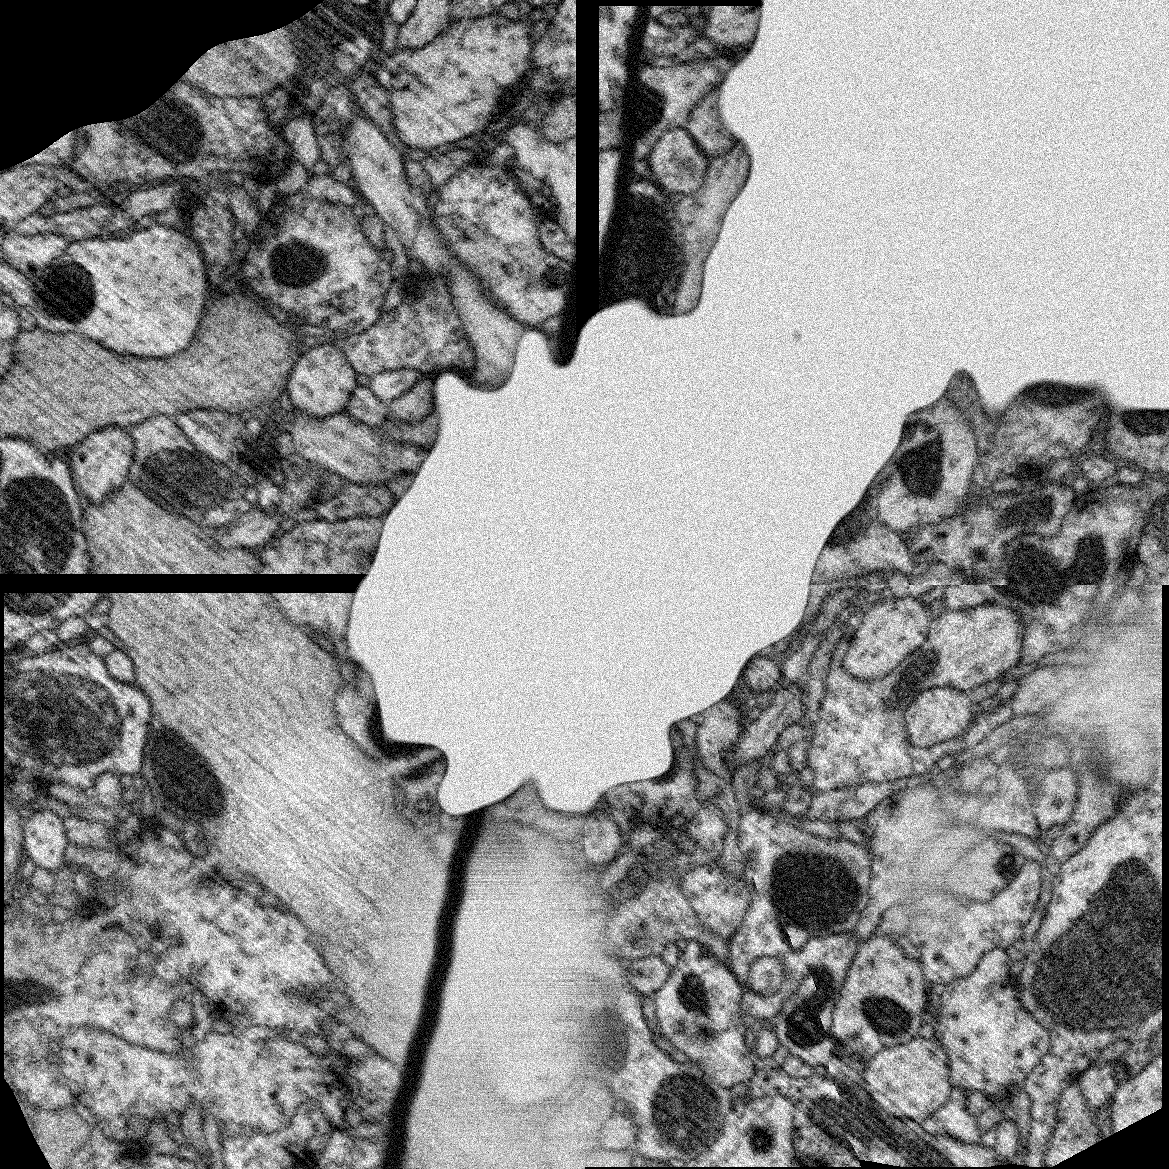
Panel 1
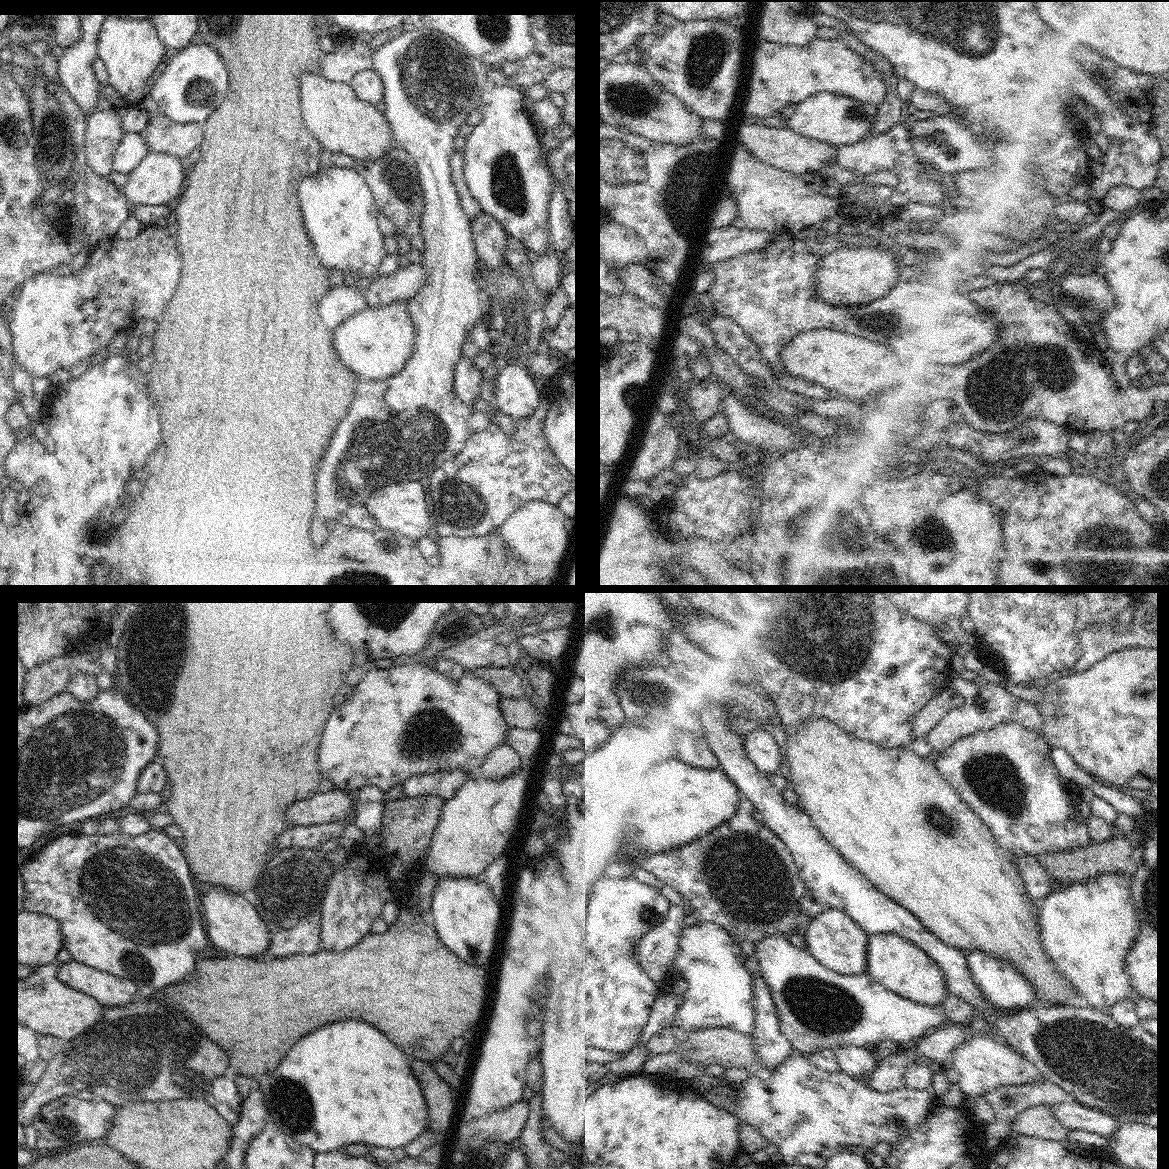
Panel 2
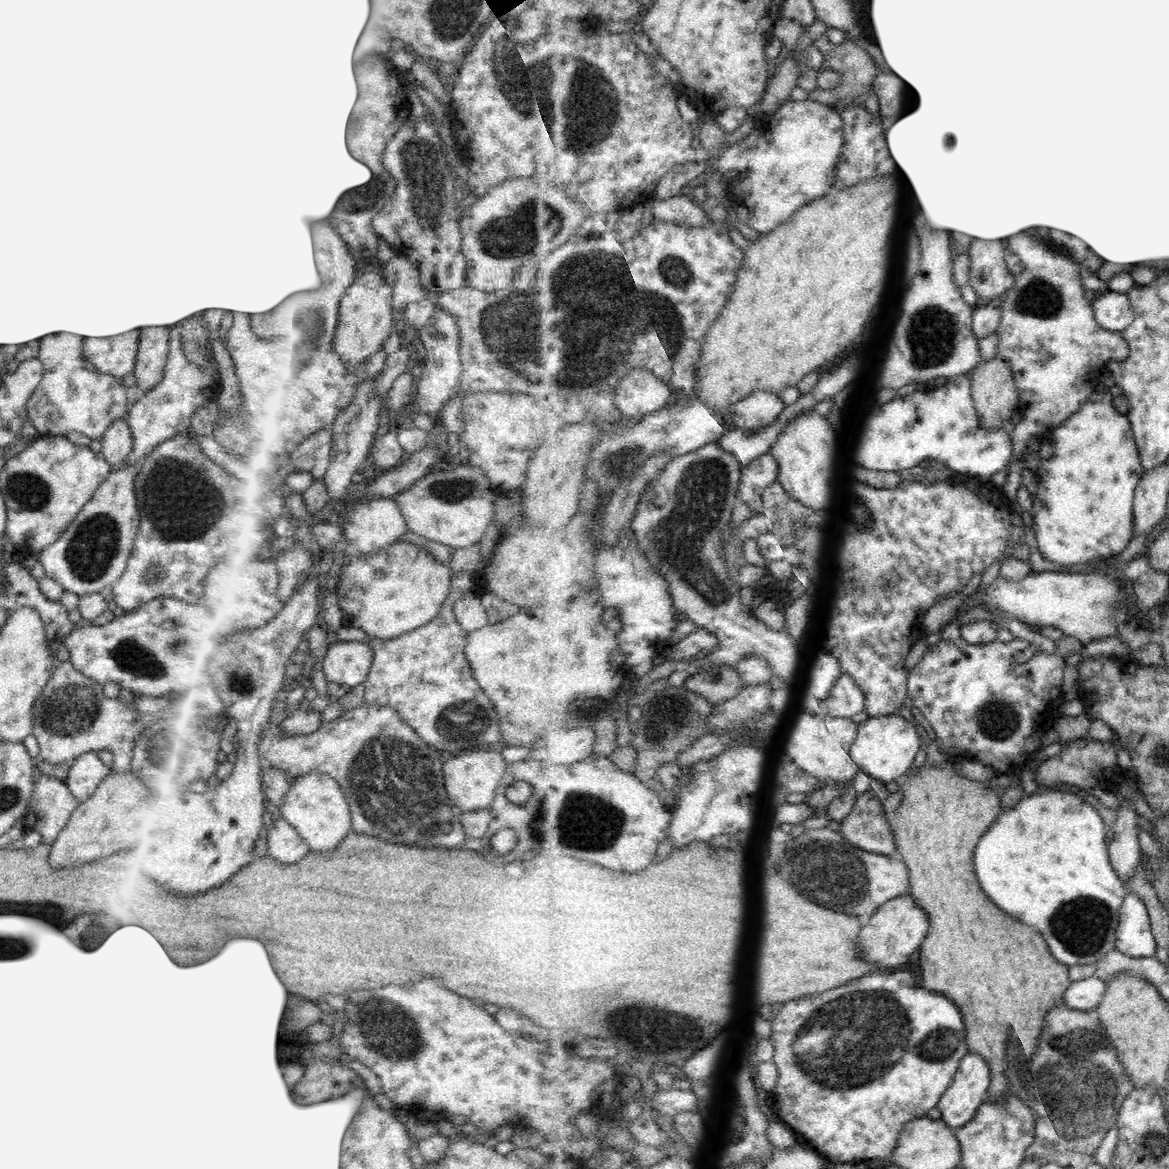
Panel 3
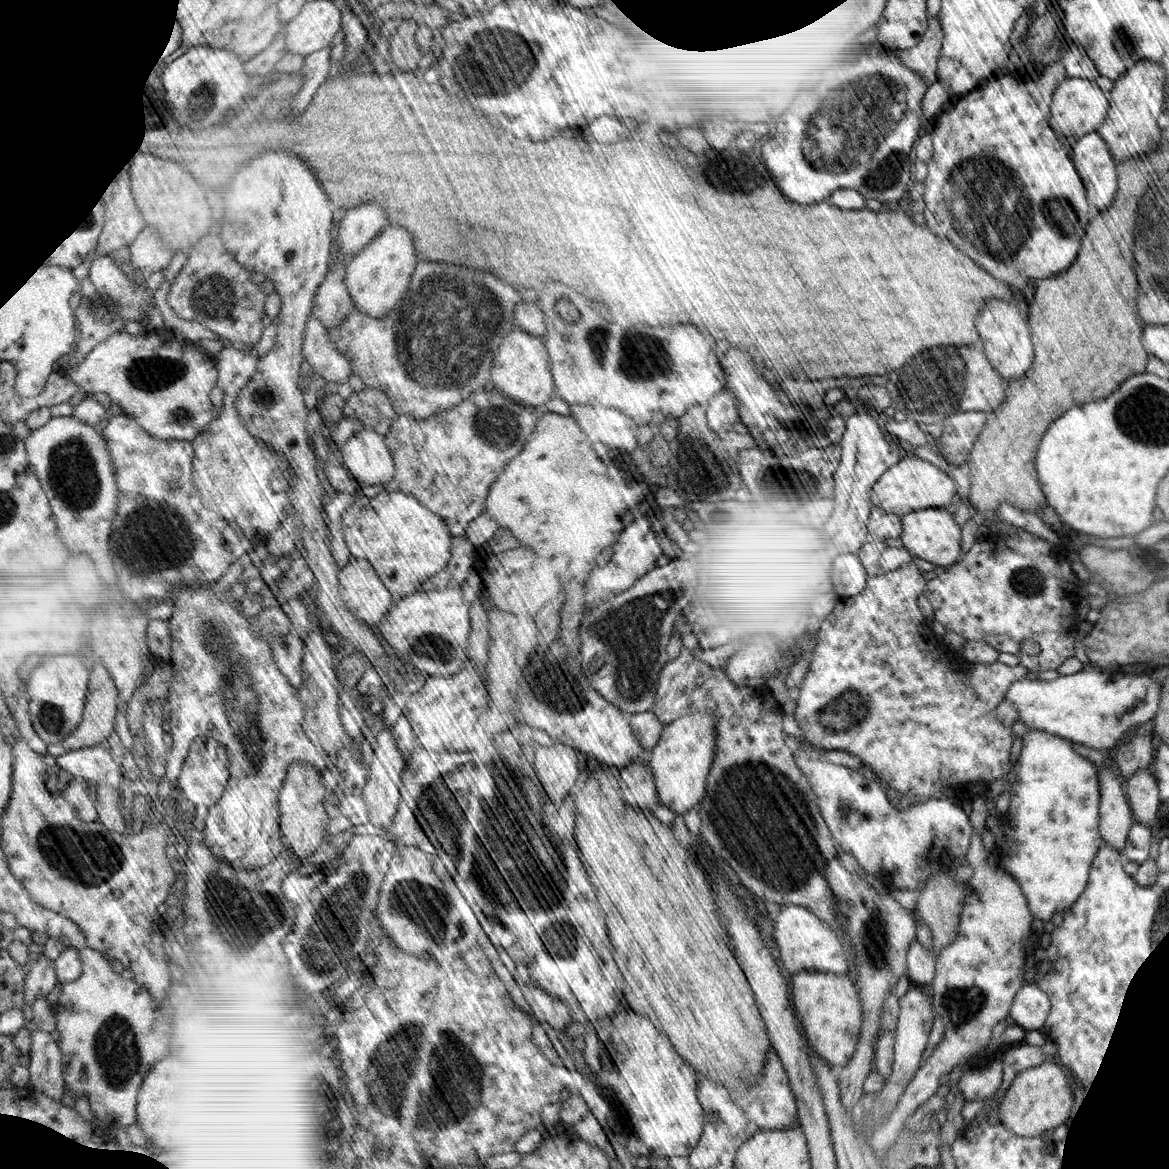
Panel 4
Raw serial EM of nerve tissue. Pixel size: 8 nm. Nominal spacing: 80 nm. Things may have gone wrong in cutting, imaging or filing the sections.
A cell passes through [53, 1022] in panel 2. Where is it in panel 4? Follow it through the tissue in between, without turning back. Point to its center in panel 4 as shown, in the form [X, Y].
[1131, 128]

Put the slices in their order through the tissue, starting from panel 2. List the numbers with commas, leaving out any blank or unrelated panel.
2, 1, 3, 4

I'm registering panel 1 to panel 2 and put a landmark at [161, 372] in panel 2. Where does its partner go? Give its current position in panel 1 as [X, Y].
[341, 994]

